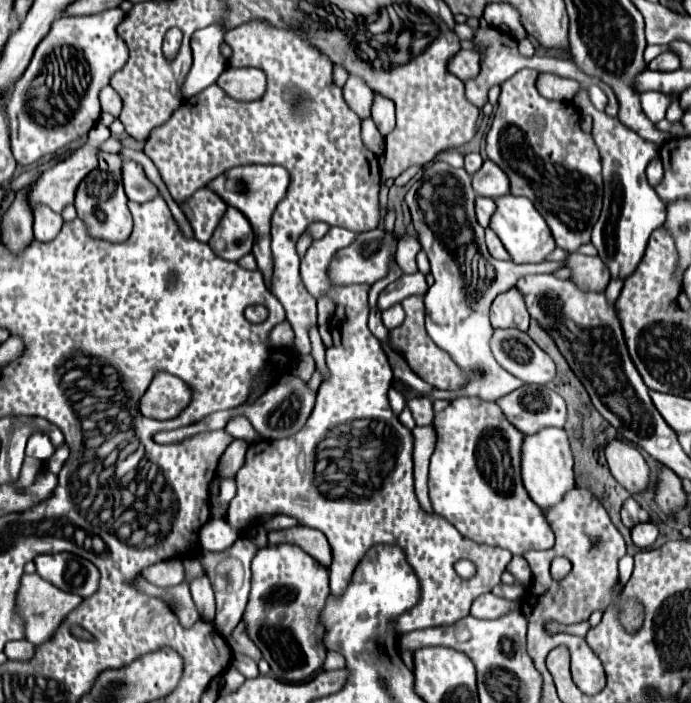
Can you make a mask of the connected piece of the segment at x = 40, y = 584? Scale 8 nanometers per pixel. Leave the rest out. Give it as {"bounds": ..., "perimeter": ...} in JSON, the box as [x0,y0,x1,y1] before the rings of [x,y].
{"bounds":[16,573,82,645],"perimeter":[[[24,573],[22,579],[20,579],[20,589],[18,589],[18,597],[16,597],[16,605],[18,605],[18,613],[22,613],[22,619],[26,619],[26,633],[24,633],[24,639],[34,643],[34,645],[40,645],[44,643],[46,639],[52,637],[52,633],[56,631],[56,627],[60,625],[60,621],[74,609],[82,603],[82,597],[78,595],[72,595],[72,593],[66,593],[58,587],[54,587],[50,581],[42,579],[38,573]]]}

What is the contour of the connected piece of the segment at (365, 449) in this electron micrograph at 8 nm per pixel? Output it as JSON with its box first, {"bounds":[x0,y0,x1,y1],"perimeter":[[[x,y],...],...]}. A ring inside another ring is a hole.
{"bounds":[227,227,512,631],"perimeter":[[[332,227],[322,239],[316,239],[308,247],[300,263],[302,281],[312,296],[318,299],[328,295],[336,302],[331,320],[333,345],[326,349],[330,379],[320,385],[316,405],[298,433],[288,439],[264,439],[248,447],[246,461],[235,476],[236,497],[230,501],[227,521],[240,535],[246,535],[252,517],[292,515],[302,525],[322,531],[332,547],[332,565],[328,567],[330,591],[338,595],[346,589],[358,561],[372,545],[398,543],[420,579],[422,599],[414,609],[400,615],[394,627],[410,627],[410,631],[416,631],[452,625],[470,613],[476,597],[490,593],[494,585],[500,583],[512,553],[474,543],[462,537],[438,513],[422,511],[412,481],[414,437],[390,409],[386,393],[392,383],[392,369],[380,341],[368,329],[370,285],[330,287],[326,275],[326,265],[334,253],[350,245],[354,237],[356,233],[348,229]],[[322,449],[334,451],[334,483],[316,483],[316,473],[324,473],[316,469],[316,455],[324,453]],[[460,559],[476,565],[474,577],[462,579],[454,571],[454,563]]]}

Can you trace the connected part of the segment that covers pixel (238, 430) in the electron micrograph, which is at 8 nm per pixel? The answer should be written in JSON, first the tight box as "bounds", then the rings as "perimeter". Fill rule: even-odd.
{"bounds":[226,417,260,443],"perimeter":[[[236,417],[232,419],[228,425],[226,425],[226,431],[236,437],[236,439],[244,439],[248,443],[254,443],[254,441],[260,441],[260,435],[254,431],[254,427],[250,425],[248,419],[244,417]]]}

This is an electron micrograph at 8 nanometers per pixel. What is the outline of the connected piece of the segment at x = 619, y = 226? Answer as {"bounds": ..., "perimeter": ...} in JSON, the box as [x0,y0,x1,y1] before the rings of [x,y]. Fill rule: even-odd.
{"bounds":[573,90,666,279],"perimeter":[[[586,90],[580,91],[573,99],[573,104],[582,114],[592,117],[592,137],[598,145],[602,157],[602,179],[604,179],[604,207],[598,223],[592,231],[592,245],[598,249],[604,265],[610,269],[612,279],[626,279],[642,261],[648,239],[654,229],[666,221],[666,203],[662,203],[656,191],[646,179],[646,165],[658,155],[658,147],[652,141],[638,137],[632,129],[622,125],[616,117],[598,111],[590,100]]]}

